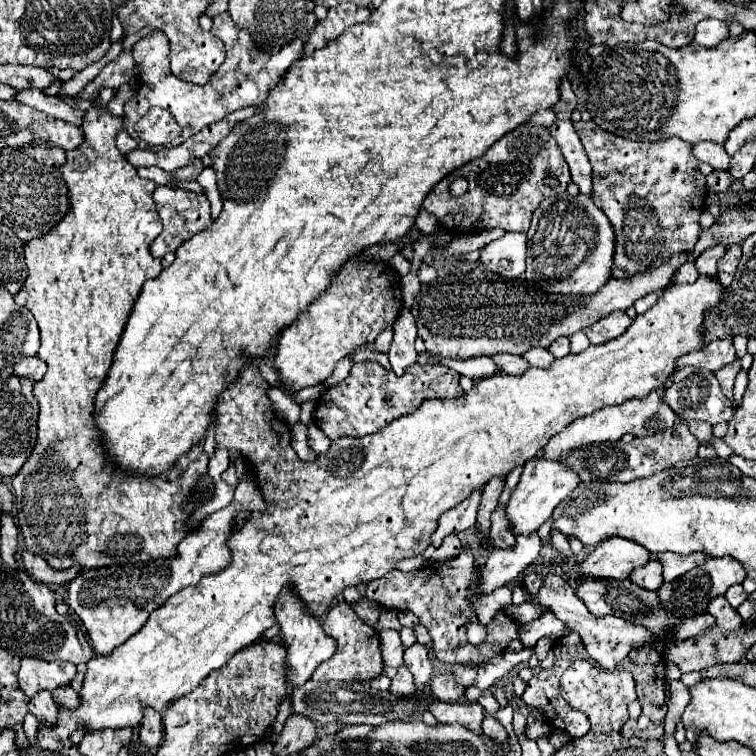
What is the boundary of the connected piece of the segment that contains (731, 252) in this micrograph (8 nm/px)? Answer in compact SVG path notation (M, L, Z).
M734 245L728 249L728 253L718 261L718 281L722 281L722 285L730 285L736 273L736 267L740 263L740 247Z

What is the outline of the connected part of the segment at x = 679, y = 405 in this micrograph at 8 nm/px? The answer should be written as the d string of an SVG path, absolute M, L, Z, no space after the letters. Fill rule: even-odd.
M686 367L678 369L674 373L672 385L664 393L666 405L676 413L678 419L682 421L706 421L706 423L720 423L720 421L730 421L734 407L730 401L726 401L724 393L720 391L720 385L714 377L712 371L706 369L696 369L696 367Z

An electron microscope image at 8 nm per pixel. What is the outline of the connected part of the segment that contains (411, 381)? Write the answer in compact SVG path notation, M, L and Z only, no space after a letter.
M374 361L354 363L350 375L342 383L326 389L326 393L318 399L314 421L332 441L340 437L364 437L380 431L390 421L416 411L426 399L460 397L464 391L460 389L458 379L460 375L444 365L412 365L398 377Z

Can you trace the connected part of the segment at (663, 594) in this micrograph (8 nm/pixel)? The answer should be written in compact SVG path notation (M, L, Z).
M712 557L712 559L706 559L706 563L700 565L700 569L692 569L690 573L682 575L678 581L662 583L662 587L656 593L668 615L674 613L680 619L684 619L684 617L696 617L700 613L706 613L708 603L714 597L724 595L730 585L742 583L744 579L746 579L746 569L738 565L738 561L734 561L732 557Z

